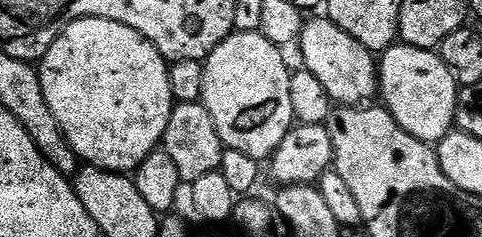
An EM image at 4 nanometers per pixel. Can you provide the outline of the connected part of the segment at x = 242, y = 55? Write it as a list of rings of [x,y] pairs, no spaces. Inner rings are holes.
[[[260,32],[230,34],[204,60],[202,105],[208,108],[227,150],[245,152],[259,160],[274,157],[280,140],[295,125],[288,93],[291,72],[284,66],[281,48]]]

